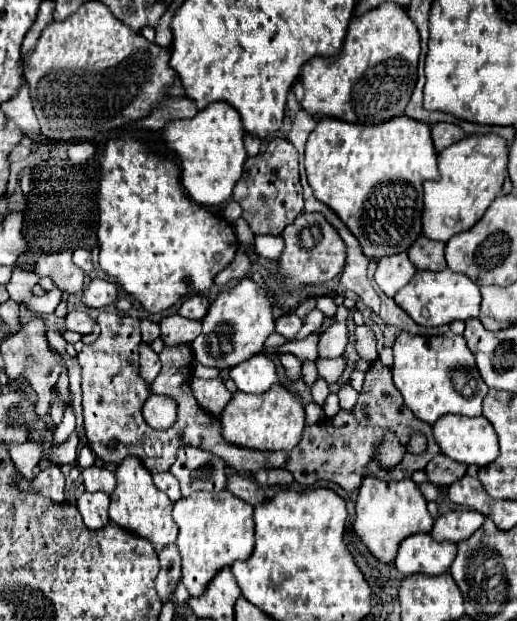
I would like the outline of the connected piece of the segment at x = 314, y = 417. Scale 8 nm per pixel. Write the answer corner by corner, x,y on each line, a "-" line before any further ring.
310,402
305,407
305,415
305,425
320,423
325,418
323,409
320,408
317,404
314,404
314,402

